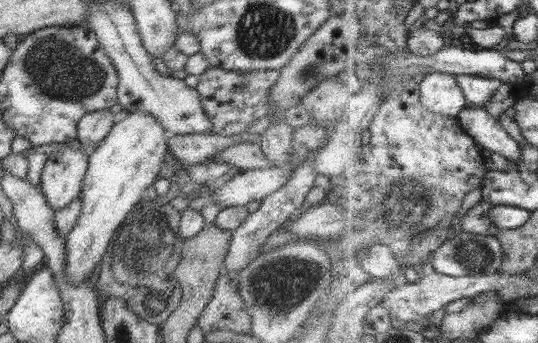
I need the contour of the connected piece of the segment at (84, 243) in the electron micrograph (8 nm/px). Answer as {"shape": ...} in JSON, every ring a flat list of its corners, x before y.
{"shape":[[135,111,114,123,111,131,88,156,88,166,82,178,81,211,71,231,65,235,65,275,74,286,88,281,97,262,114,237,114,231,131,215,133,206,145,201,145,190,157,179,166,154,166,137,155,117]]}

